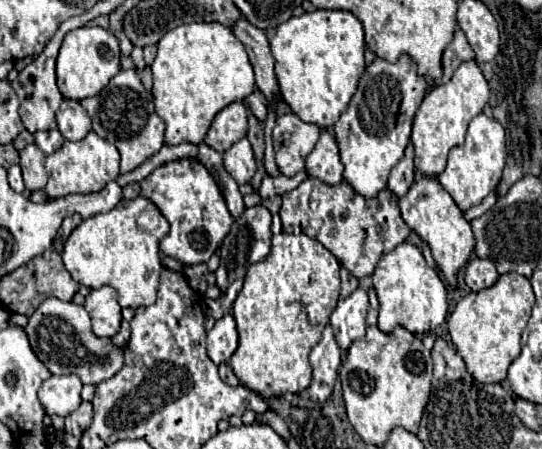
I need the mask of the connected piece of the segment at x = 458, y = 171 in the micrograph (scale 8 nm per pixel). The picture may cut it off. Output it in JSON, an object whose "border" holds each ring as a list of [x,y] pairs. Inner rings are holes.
{"border":[[[480,113],[470,121],[470,127],[466,133],[466,143],[462,147],[454,147],[450,151],[446,171],[440,173],[436,179],[450,193],[450,197],[456,201],[456,205],[462,211],[466,211],[474,205],[480,205],[498,187],[504,165],[506,165],[506,131],[494,117]]]}

